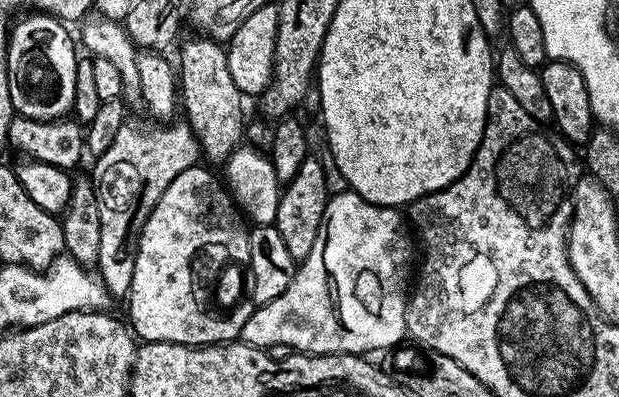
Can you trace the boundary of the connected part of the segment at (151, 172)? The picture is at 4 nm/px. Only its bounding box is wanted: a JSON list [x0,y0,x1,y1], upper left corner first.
[92,122,200,297]

